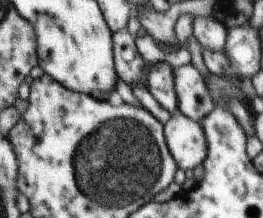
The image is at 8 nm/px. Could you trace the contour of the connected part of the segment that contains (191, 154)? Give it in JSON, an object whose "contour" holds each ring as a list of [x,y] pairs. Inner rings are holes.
{"contour":[[[177,112],[164,126],[168,149],[180,169],[194,169],[207,156],[207,137],[200,122]]]}

